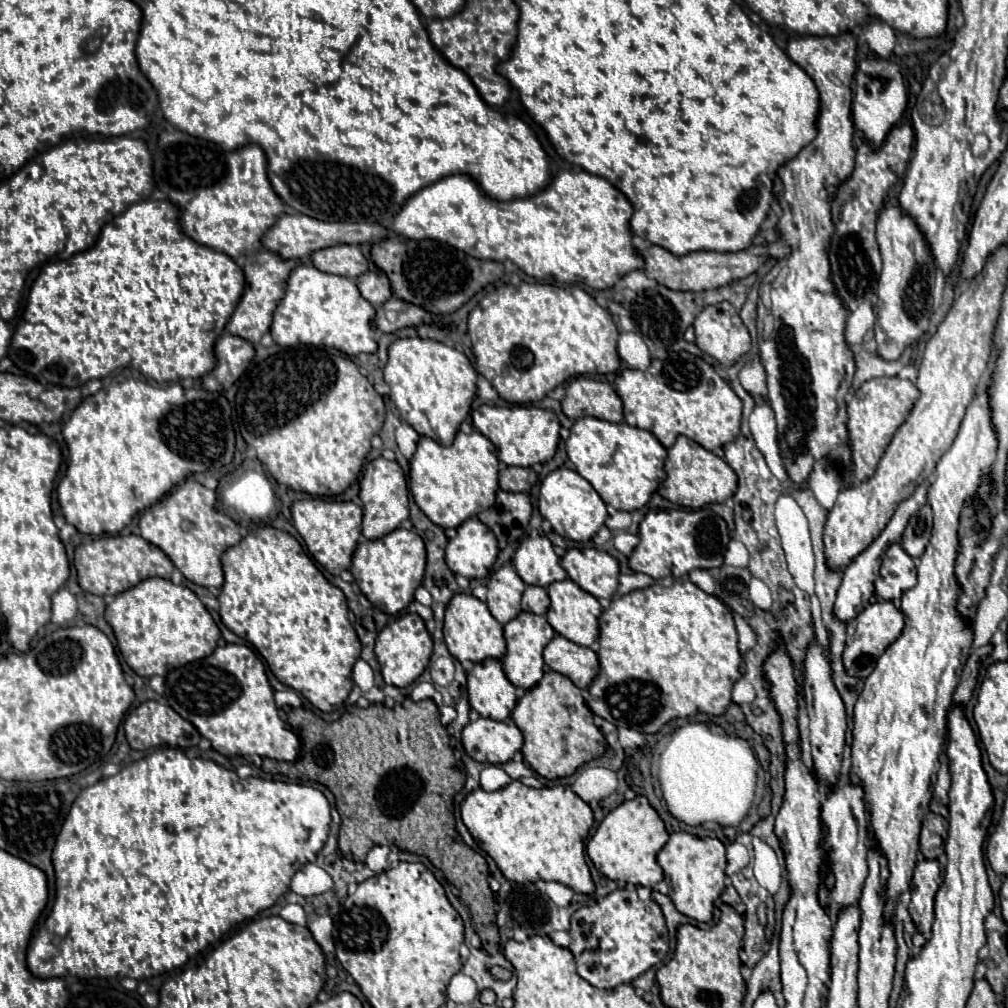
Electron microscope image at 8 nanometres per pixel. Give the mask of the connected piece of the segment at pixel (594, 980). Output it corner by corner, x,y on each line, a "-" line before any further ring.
635,888
613,890
597,898
593,906
581,906
571,916
569,950
575,956
577,974
595,988
615,988
641,976
659,964
669,952
667,926
657,902
641,902

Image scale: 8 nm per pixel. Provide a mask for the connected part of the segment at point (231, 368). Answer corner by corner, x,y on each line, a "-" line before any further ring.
223,334
217,338
215,342
215,360
217,366
209,372
213,378
217,378
217,382
227,388
245,372
245,368
249,366
251,358
253,358
255,350
249,342
245,342
239,336
231,336
231,334

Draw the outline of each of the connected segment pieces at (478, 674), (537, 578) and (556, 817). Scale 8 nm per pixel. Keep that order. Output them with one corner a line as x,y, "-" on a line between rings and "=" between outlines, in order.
495,658
473,664
467,672
469,704
479,716
507,720
515,708
515,686
505,678
501,662
=
527,536
513,554
513,566
527,584
543,588
555,580
567,578
567,572
561,568
559,556
553,552
553,544
547,536
=
513,780
497,792
485,792
475,788
461,802
461,818
481,850
485,850
501,870
501,874
511,882
535,882
535,880
555,880
569,886
575,892
591,894
595,890
587,862
585,862
585,838
593,824
591,808
587,802
577,798
569,786
553,788
527,788
523,782

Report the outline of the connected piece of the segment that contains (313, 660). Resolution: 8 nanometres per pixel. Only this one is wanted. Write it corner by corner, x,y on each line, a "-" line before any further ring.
271,526
261,528
255,536
247,536
241,544
229,548
221,556
221,564
225,574
225,582
217,596
221,622
233,634
257,648
281,684
301,692
303,698
321,712
337,710
353,688
351,668
361,654
361,644
349,622
349,608
343,592
327,582
291,534

